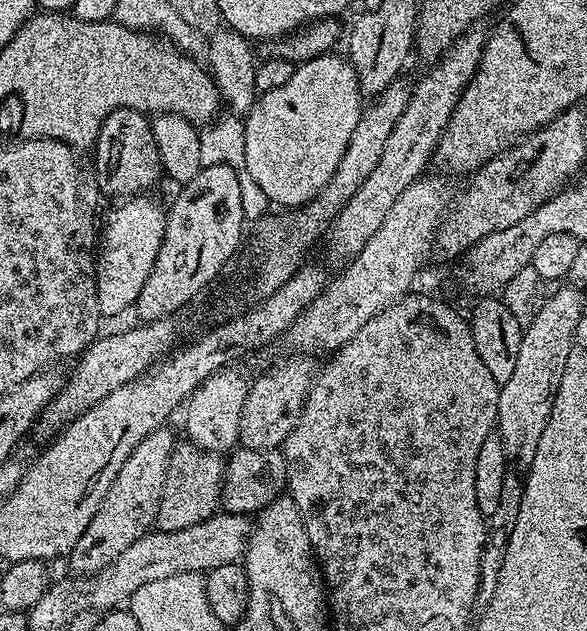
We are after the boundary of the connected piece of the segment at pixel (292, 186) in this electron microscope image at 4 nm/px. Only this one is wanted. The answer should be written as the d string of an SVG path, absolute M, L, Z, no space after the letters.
M324 55L304 61L295 70L295 74L284 86L264 92L255 102L250 113L246 114L245 131L245 167L253 175L253 183L265 191L272 206L298 207L323 190L333 179L341 157L357 131L359 114L365 108L364 94L359 91L357 71L346 56Z

